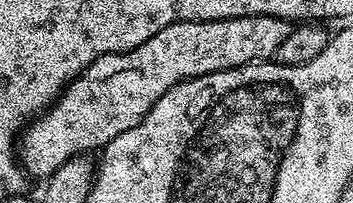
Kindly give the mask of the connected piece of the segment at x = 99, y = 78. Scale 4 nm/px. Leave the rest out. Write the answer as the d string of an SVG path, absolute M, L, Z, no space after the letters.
M278 17L180 21L163 27L163 31L155 31L155 35L147 39L147 43L139 43L139 47L131 51L108 53L95 59L40 117L29 122L23 133L23 148L19 153L21 168L30 178L49 178L55 171L59 171L59 167L63 167L63 163L67 163L67 159L92 154L92 149L100 151L111 139L123 135L123 131L131 131L131 127L140 123L147 115L147 111L151 111L155 103L159 103L163 94L180 81L189 81L199 75L270 60L276 48L287 39L290 30L290 22Z

